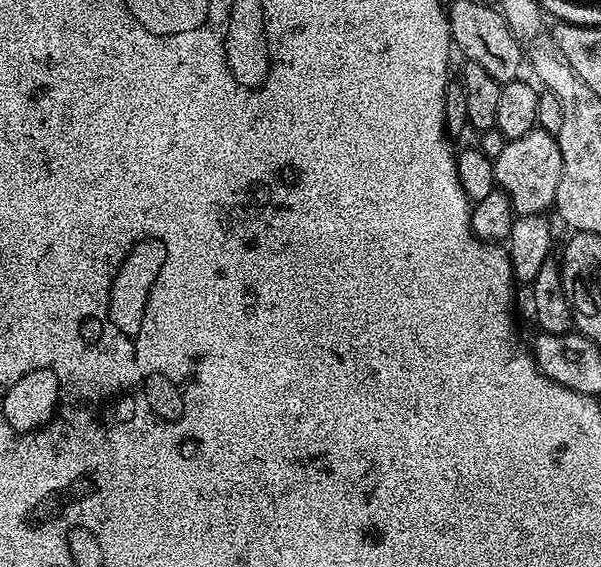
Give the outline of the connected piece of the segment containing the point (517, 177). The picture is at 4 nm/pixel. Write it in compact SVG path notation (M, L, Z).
M541 129L524 133L524 137L507 141L504 153L500 153L493 164L495 184L509 197L515 216L541 215L553 208L562 172L560 145L555 136Z

